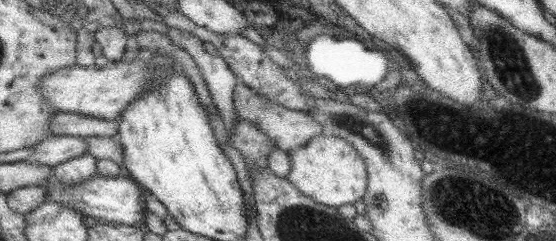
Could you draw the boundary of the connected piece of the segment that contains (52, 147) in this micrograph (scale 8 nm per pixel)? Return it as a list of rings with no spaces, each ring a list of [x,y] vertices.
[[[52,133],[35,146],[29,160],[54,168],[60,163],[87,153],[87,146],[84,137]]]

